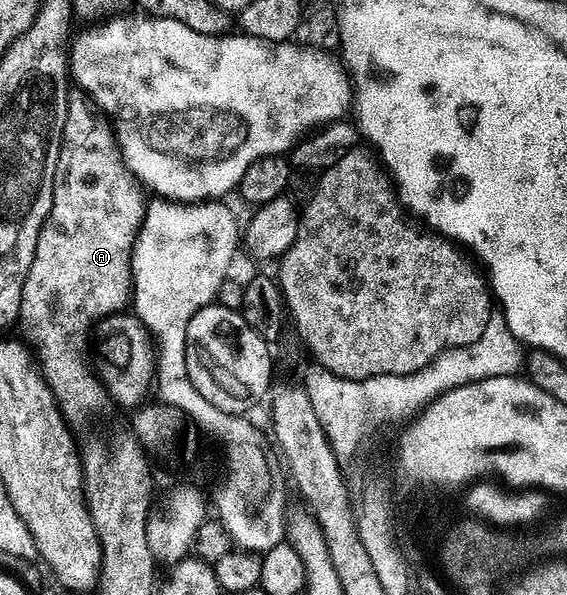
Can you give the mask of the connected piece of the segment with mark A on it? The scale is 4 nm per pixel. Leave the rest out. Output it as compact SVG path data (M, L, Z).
M77 88L68 91L57 169L59 190L53 190L55 214L49 214L37 236L37 252L33 252L33 264L29 264L29 272L25 276L25 288L21 288L17 326L23 329L22 337L39 373L53 392L60 412L68 423L75 424L78 418L103 414L113 406L113 399L93 365L89 347L93 342L93 327L111 314L120 313L126 307L123 305L132 301L131 250L135 247L148 199L143 198L144 187L126 164L112 123L94 109L92 99Z

